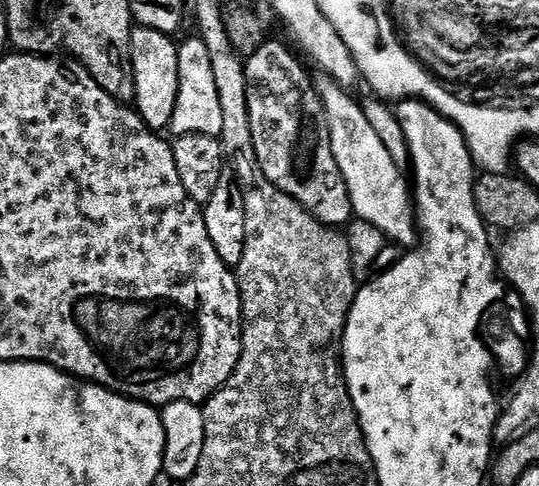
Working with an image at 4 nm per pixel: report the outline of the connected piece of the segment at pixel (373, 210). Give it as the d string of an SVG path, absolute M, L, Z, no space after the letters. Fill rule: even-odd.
M320 73L318 77L314 79L315 87L319 89L327 113L333 156L349 188L351 203L355 208L354 217L381 228L400 247L412 247L419 237L417 211L412 201L413 190L408 179L407 182L403 179L404 171L394 162L390 145L384 135L382 138L375 134L370 116L350 98L351 94L346 89L325 73Z

